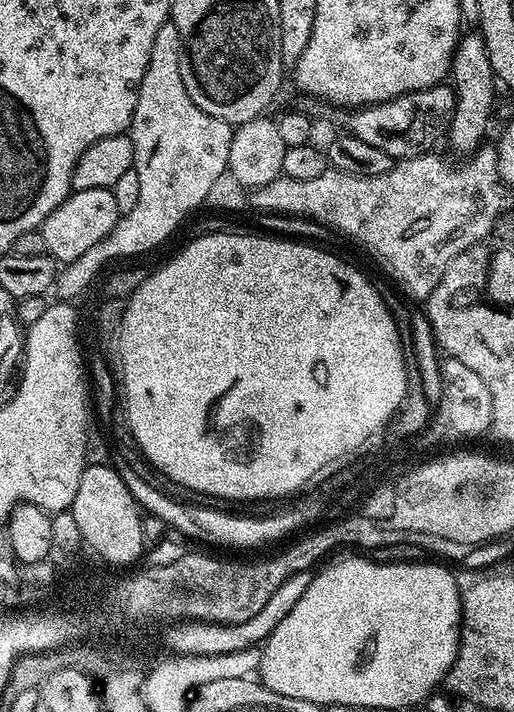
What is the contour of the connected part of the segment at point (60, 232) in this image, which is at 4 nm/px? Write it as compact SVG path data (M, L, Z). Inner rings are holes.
M110 188L69 192L65 200L40 223L39 230L46 242L47 255L61 265L82 258L90 246L96 246L102 238L106 238L106 234L110 234L110 230L114 230L121 215Z

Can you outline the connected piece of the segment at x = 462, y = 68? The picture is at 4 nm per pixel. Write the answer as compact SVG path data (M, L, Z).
M479 31L461 35L456 44L456 53L452 56L450 84L456 94L456 109L446 133L446 144L460 154L471 154L485 143L488 123L492 120L492 103L496 100L498 81L492 72L490 58L486 54L484 37Z

